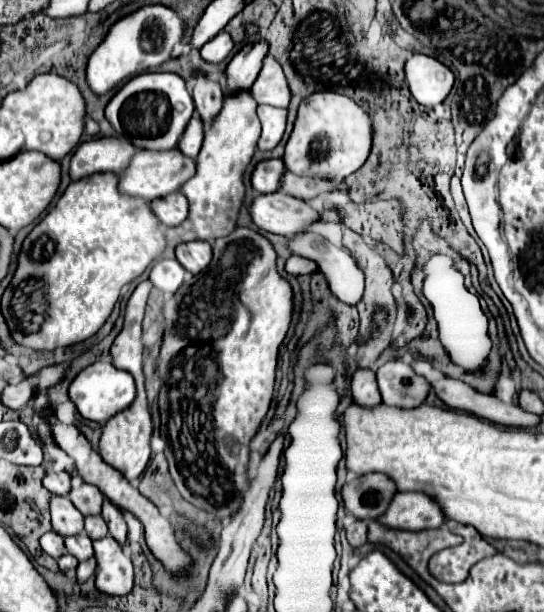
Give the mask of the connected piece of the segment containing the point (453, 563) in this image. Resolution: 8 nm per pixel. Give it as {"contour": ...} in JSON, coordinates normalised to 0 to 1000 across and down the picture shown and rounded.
{"contour":[[[824,848],[820,861],[831,871],[842,871],[857,881],[842,894],[827,894],[827,897],[801,904],[790,913],[790,936],[820,953],[849,953],[849,949],[857,949],[864,926],[871,920],[879,920],[882,913],[908,907],[912,897],[904,891],[897,891],[882,877],[882,871],[864,858],[849,858],[849,855]]]}

